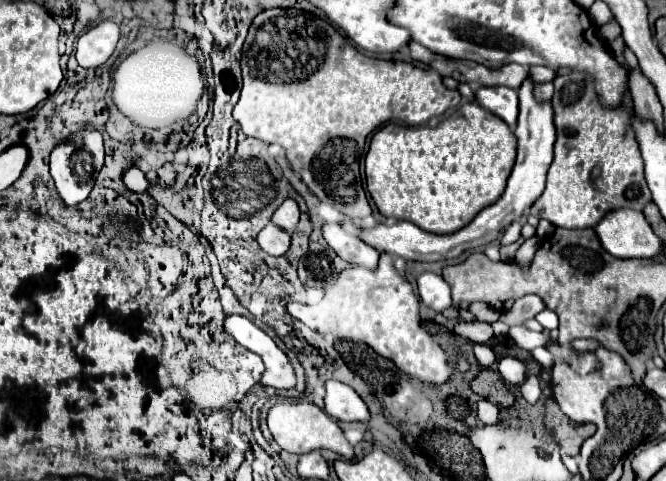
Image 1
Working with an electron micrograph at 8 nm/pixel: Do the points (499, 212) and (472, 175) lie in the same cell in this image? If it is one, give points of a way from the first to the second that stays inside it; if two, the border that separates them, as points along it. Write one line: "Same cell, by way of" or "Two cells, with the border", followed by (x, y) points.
Two cells, with the border (448, 234), (464, 228), (464, 225), (474, 220), (475, 216), (483, 208), (495, 203), (503, 195), (508, 177), (511, 175), (516, 162), (516, 142)

